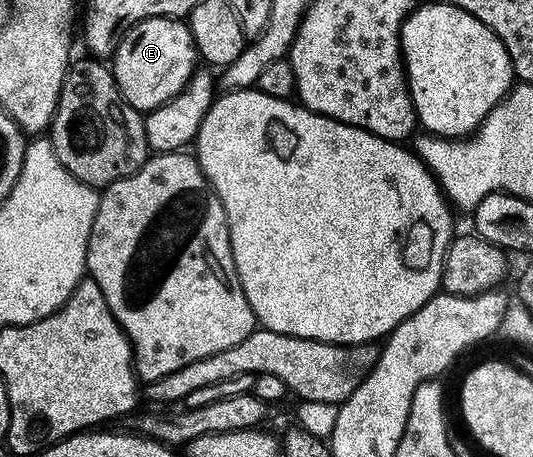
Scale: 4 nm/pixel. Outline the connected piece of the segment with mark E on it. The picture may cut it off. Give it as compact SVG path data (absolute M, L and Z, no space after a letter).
M149 16L147 20L142 20L131 28L127 28L112 57L112 71L122 97L137 112L145 114L152 111L156 106L168 102L176 94L180 94L182 87L194 75L196 71L194 60L197 61L198 59L199 55L192 42L189 23L172 16Z

